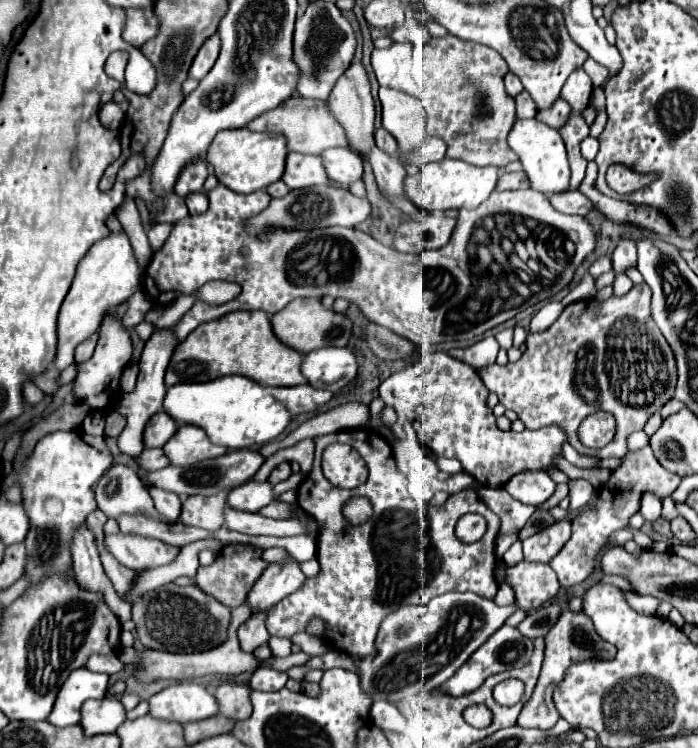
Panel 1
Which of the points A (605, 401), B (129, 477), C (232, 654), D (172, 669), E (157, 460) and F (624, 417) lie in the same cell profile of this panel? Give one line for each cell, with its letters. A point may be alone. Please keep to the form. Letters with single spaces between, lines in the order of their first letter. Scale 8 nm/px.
A F
B
C D
E

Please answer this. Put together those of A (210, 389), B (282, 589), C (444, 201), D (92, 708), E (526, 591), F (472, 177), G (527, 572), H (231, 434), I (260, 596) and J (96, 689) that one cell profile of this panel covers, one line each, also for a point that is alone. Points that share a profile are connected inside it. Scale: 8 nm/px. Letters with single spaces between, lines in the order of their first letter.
A H
B I
C F
D
E G
J

